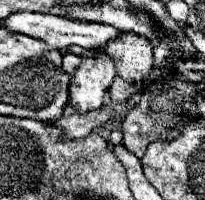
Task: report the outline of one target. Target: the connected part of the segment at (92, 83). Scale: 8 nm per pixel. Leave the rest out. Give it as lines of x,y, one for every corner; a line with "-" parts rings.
96,48
96,56
82,56
82,62
70,80
70,104
80,112
98,110
114,80
114,60

